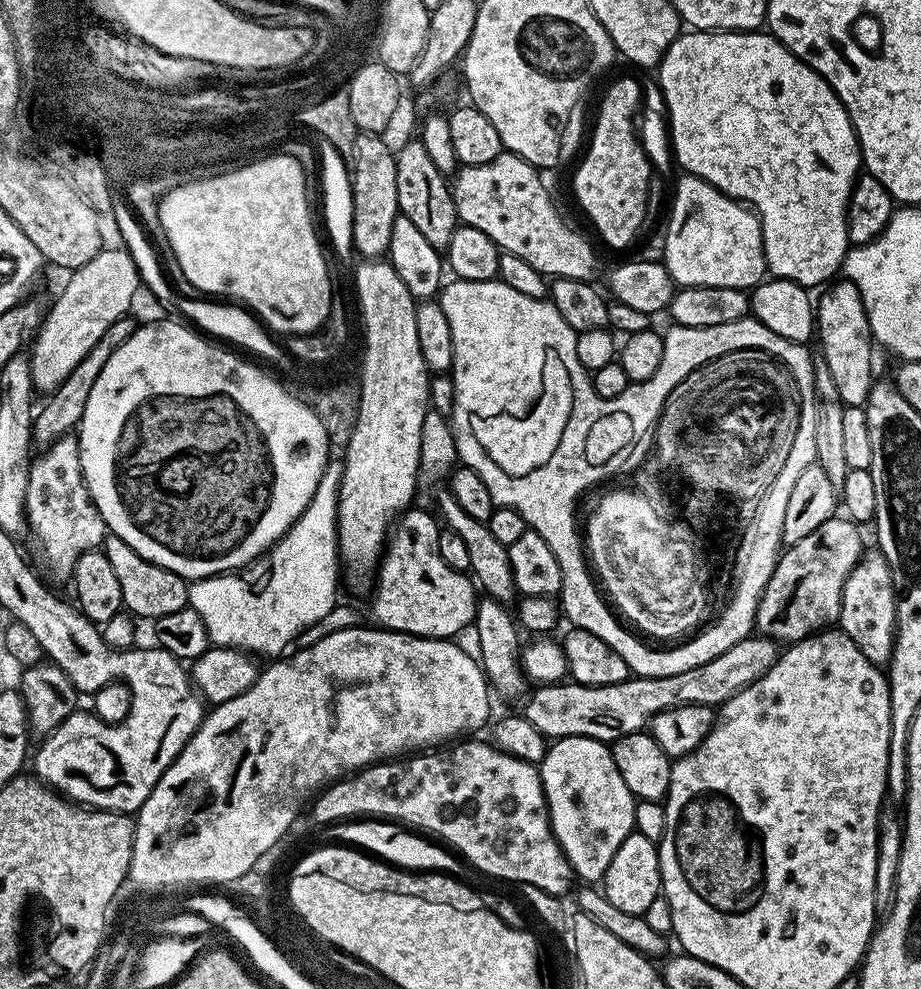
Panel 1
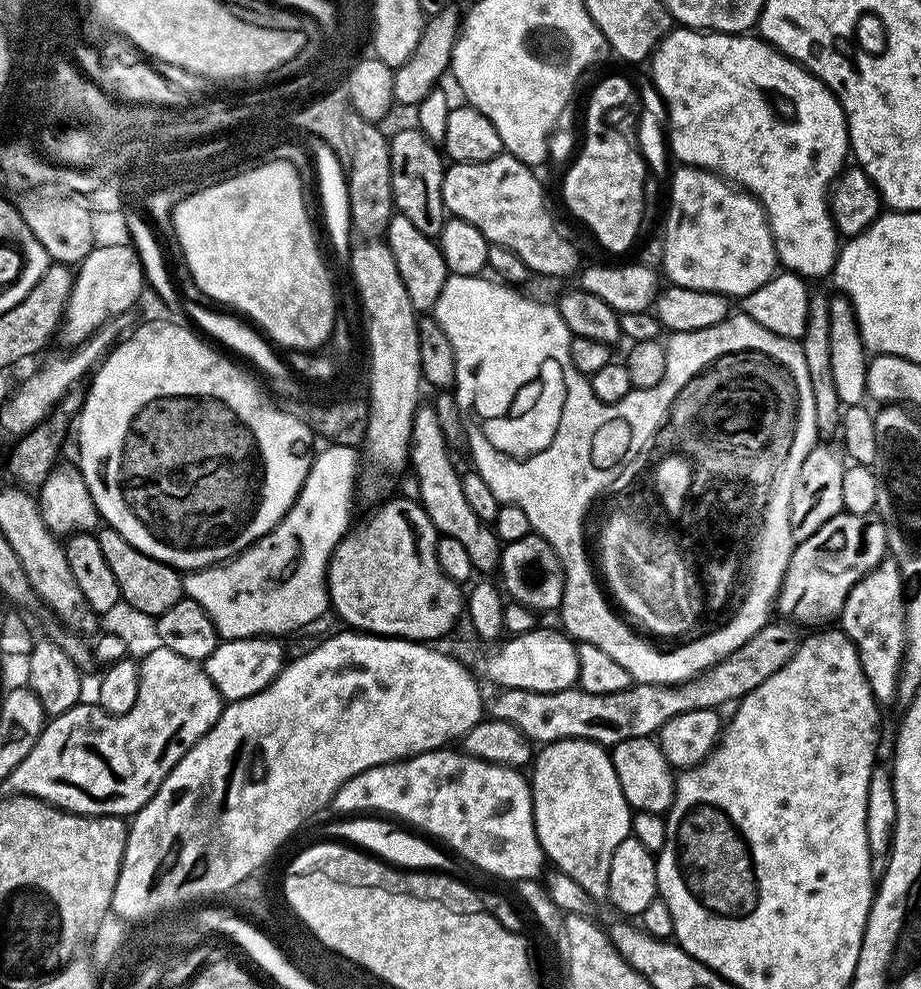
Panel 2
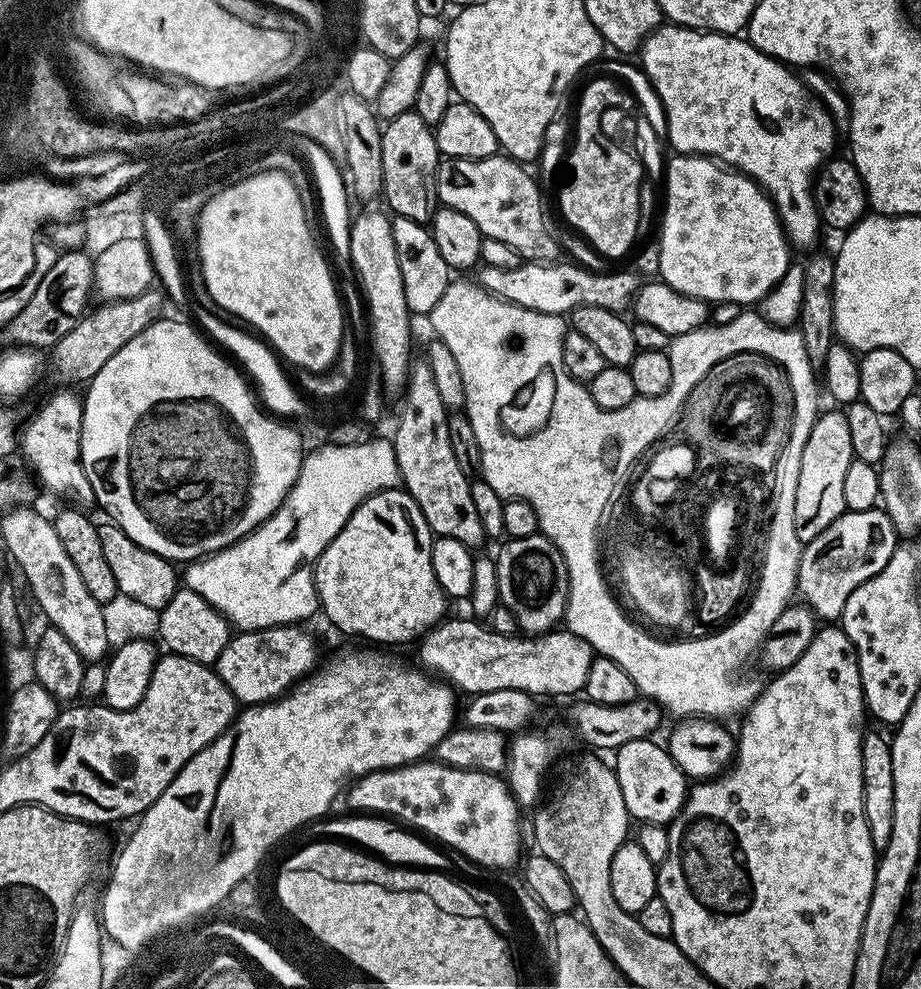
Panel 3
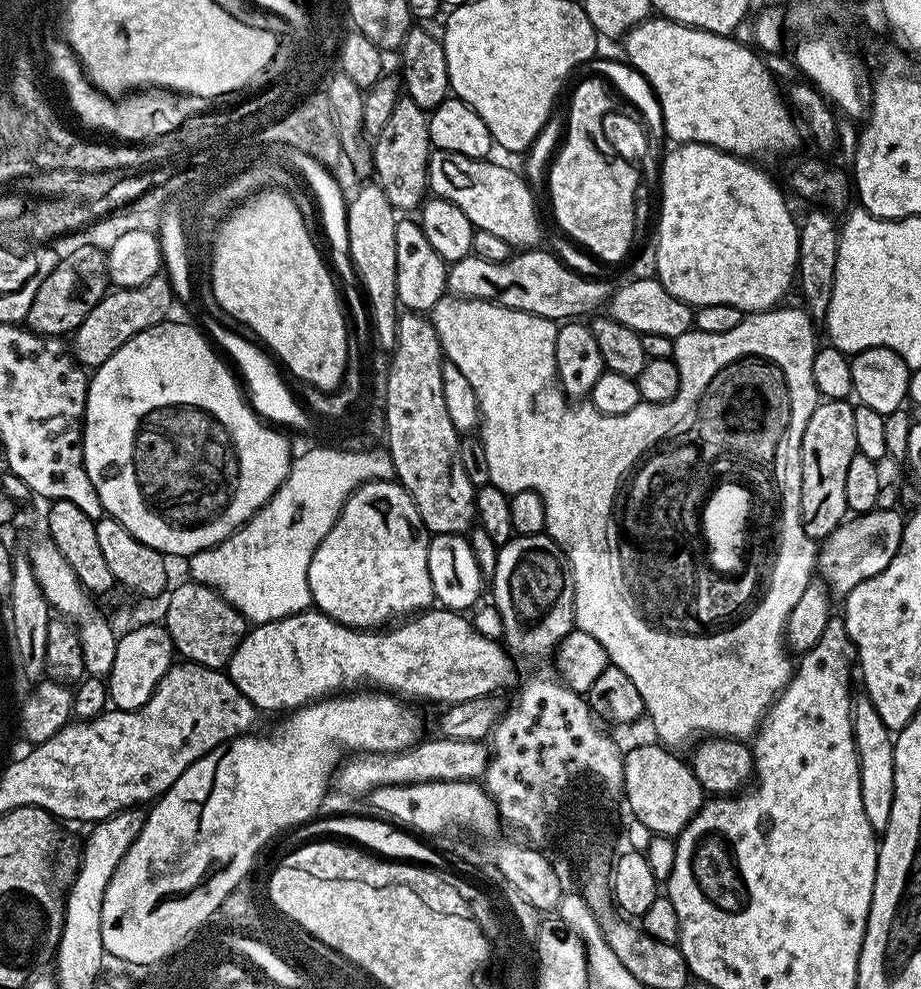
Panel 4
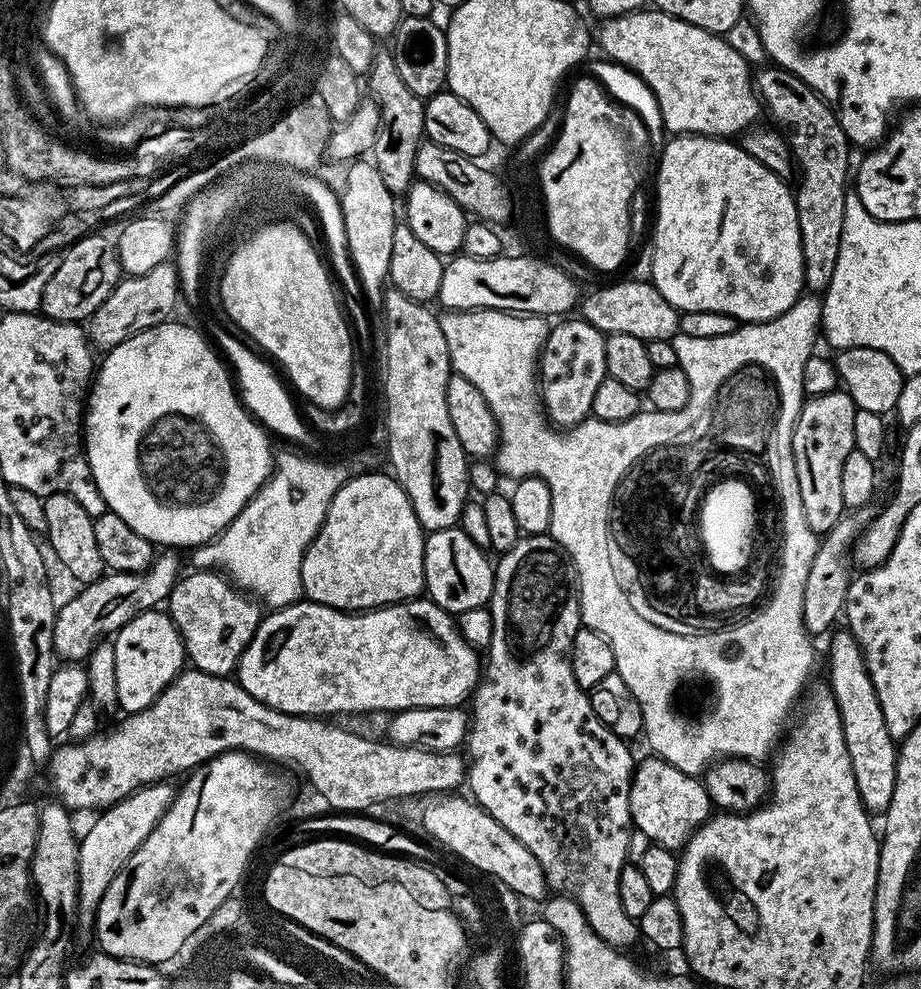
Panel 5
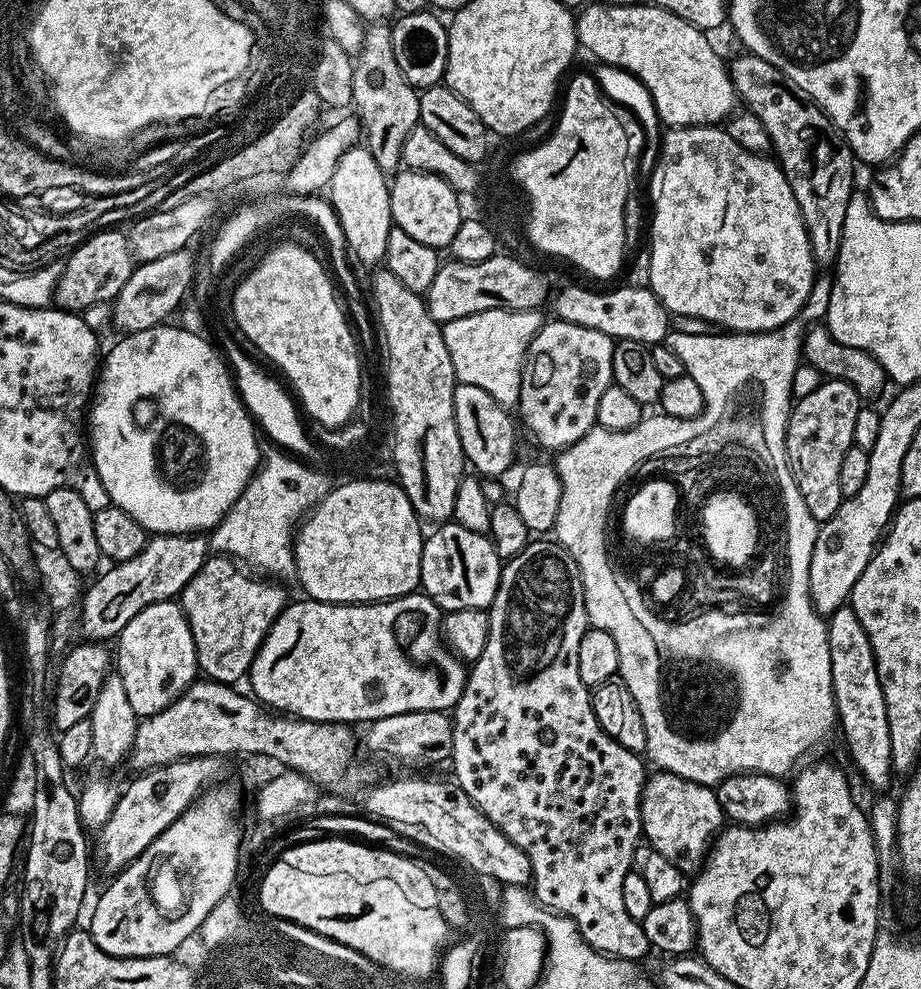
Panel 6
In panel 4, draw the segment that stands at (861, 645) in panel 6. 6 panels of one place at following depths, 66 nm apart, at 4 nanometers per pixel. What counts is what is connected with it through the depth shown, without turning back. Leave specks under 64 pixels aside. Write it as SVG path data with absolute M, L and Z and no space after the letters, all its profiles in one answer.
M860 694L852 702L852 733L858 754L858 770L862 786L862 810L866 810L866 822L872 831L883 834L890 822L890 810L894 806L894 733L882 722L878 710L867 695Z

